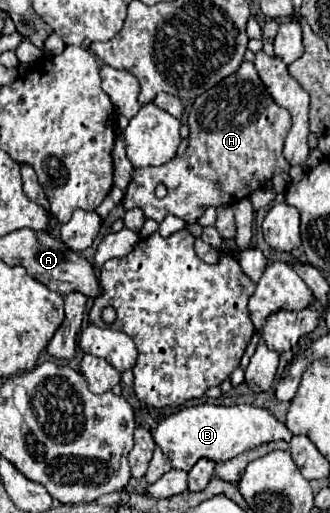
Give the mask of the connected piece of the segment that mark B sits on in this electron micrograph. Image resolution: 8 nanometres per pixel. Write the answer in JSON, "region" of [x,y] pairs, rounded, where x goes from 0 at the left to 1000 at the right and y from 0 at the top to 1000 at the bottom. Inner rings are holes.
{"region":[[[600,788],[539,799],[533,807],[503,811],[467,846],[467,862],[479,873],[521,893],[533,916],[570,920],[606,893],[630,893],[648,901],[685,901],[758,873],[788,865],[885,854],[879,838],[830,815],[830,807],[806,795],[776,795],[758,788],[721,791],[648,791],[648,788]]]}

